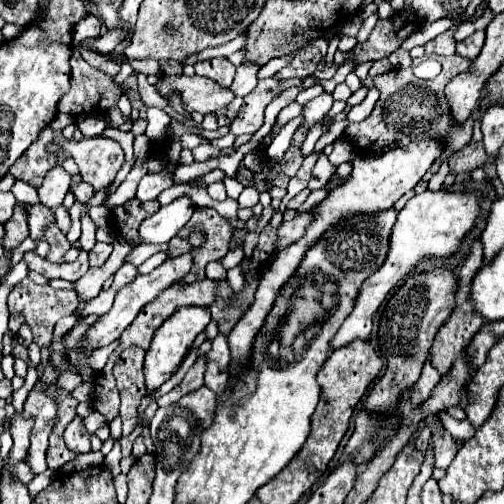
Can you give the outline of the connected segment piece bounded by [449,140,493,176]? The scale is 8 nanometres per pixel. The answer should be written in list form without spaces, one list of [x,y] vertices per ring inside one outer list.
[[[471,140],[469,144],[465,144],[461,150],[457,150],[453,156],[451,156],[451,162],[449,162],[449,168],[451,172],[457,176],[461,172],[471,172],[487,162],[493,162],[491,156],[487,156],[485,148],[483,148],[483,142],[475,142]]]

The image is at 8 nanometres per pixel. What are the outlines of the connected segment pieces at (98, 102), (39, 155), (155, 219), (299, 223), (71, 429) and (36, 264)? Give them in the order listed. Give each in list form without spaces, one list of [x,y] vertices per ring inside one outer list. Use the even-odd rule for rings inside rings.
[[[77,50],[71,54],[71,88],[59,100],[59,112],[83,116],[99,110],[107,112],[117,106],[123,88],[113,82],[113,76],[89,66]]]
[[[47,126],[39,134],[35,144],[31,144],[31,148],[27,148],[27,152],[9,168],[9,172],[17,180],[23,180],[23,182],[39,188],[39,184],[43,182],[45,174],[51,168],[55,168],[55,156],[47,150],[47,146],[51,142],[53,142],[53,130]]]
[[[177,198],[169,206],[161,206],[153,216],[145,218],[139,226],[141,242],[169,242],[193,214],[193,202],[189,198]]]
[[[313,210],[301,212],[293,220],[283,220],[277,228],[277,250],[281,250],[281,248],[293,244],[295,240],[299,240],[303,236],[303,232],[307,230],[307,226],[311,224],[311,220],[315,220]]]
[[[75,418],[69,422],[69,426],[65,428],[65,444],[71,452],[75,454],[85,454],[91,452],[91,444],[89,444],[89,432],[85,430],[81,418]]]
[[[85,250],[79,252],[79,258],[71,264],[51,264],[47,262],[45,258],[39,258],[35,252],[27,252],[25,254],[25,260],[29,264],[29,270],[35,270],[39,274],[43,274],[45,278],[61,278],[61,280],[69,280],[69,282],[75,282],[79,280],[87,270],[89,270],[89,260],[87,260],[87,254]]]

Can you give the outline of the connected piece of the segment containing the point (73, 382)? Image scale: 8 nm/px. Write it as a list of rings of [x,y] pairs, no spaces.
[[[59,370],[59,382],[53,384],[53,386],[61,386],[61,388],[71,392],[79,384],[81,384],[81,376],[79,374],[75,374],[73,370]]]

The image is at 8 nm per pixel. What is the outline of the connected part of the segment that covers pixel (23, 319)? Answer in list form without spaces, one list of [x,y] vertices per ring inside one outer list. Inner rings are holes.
[[[29,278],[21,280],[9,294],[9,312],[11,312],[11,318],[9,318],[9,330],[13,334],[19,332],[19,328],[23,324],[27,324],[33,332],[33,342],[39,346],[39,348],[45,348],[51,344],[53,340],[53,328],[57,324],[59,318],[63,316],[69,316],[75,312],[77,308],[77,294],[73,290],[55,290],[51,288],[49,284],[47,286],[37,286],[35,282],[31,282]]]

